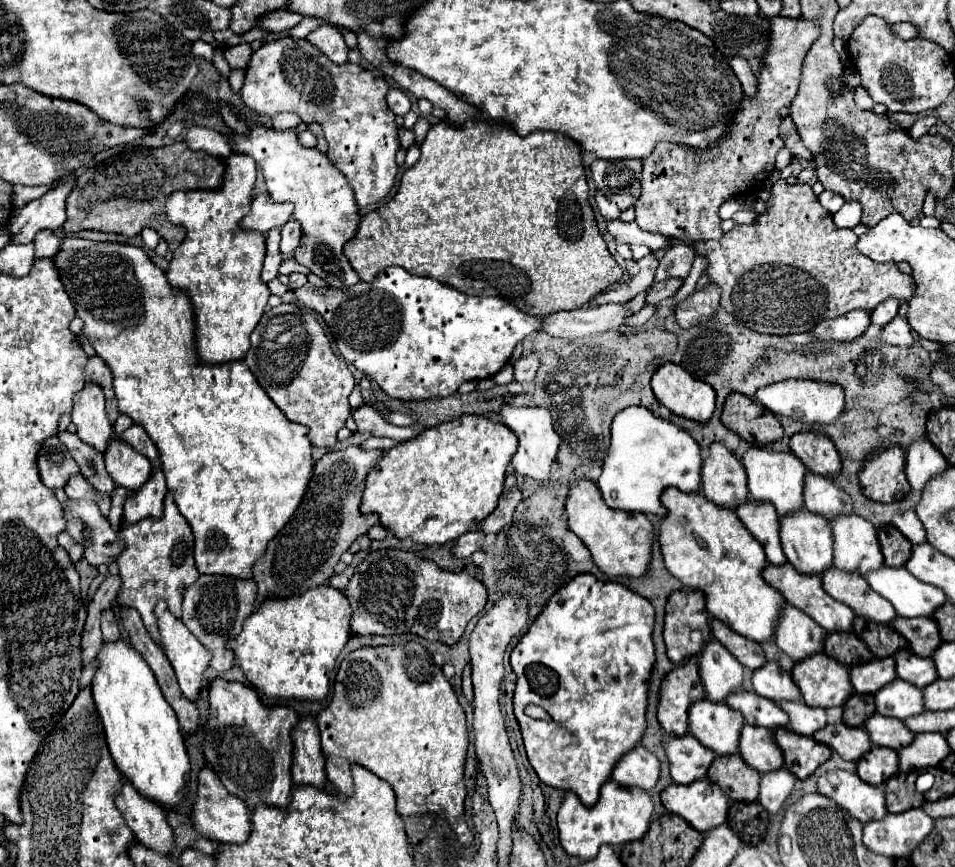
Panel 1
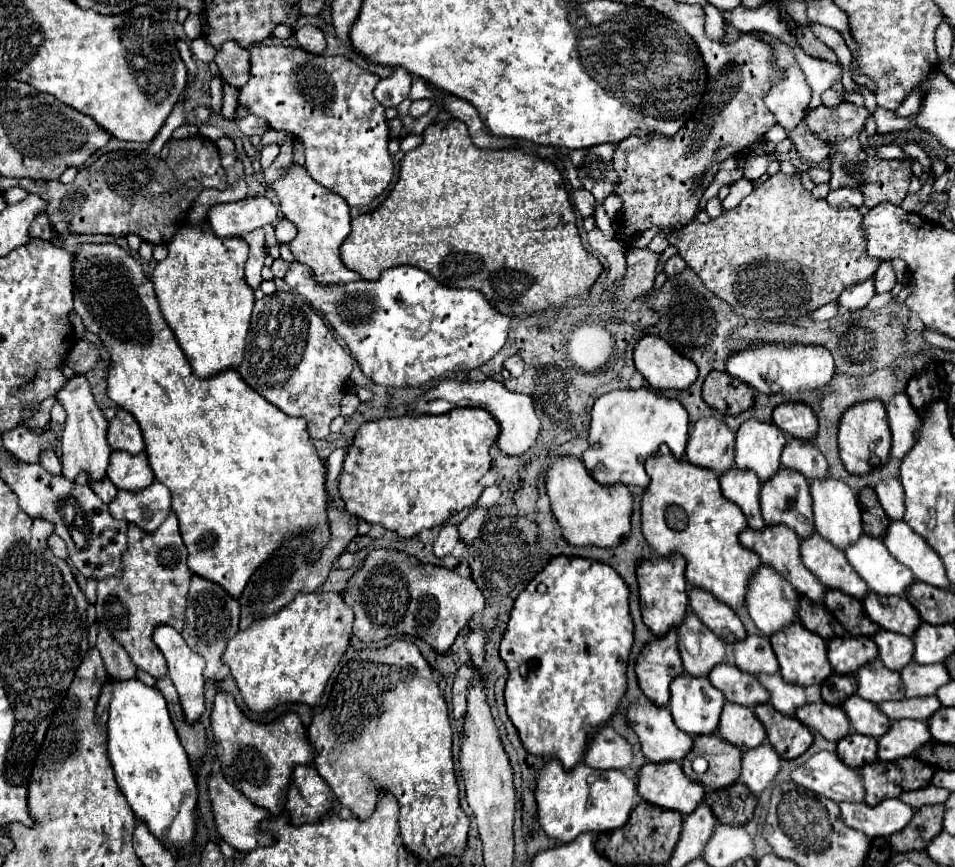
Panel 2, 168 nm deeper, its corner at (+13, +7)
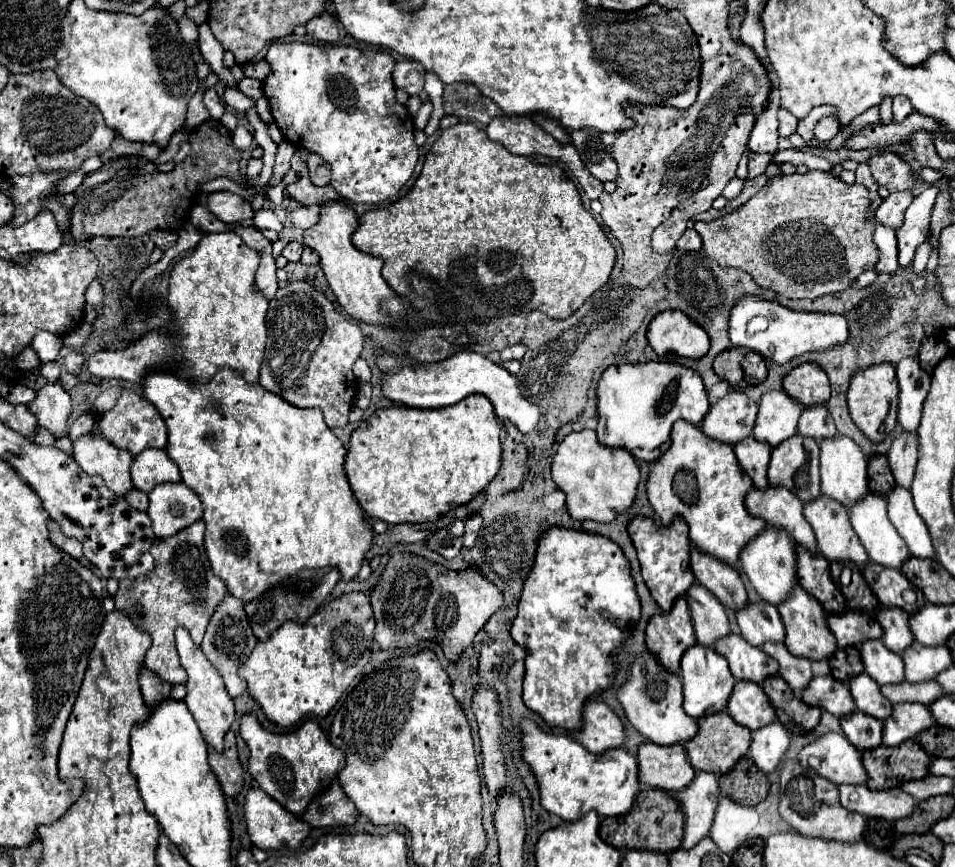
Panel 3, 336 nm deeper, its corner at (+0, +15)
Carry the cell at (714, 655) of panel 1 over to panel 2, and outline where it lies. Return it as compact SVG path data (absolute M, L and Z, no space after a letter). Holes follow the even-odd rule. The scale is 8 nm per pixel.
M692 613L686 615L678 631L678 649L684 663L684 671L692 677L708 677L710 669L724 663L724 643L704 627Z

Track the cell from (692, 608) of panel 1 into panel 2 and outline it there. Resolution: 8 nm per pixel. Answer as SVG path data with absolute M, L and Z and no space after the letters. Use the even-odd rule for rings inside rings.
M680 555L668 559L652 559L638 565L638 585L640 585L640 605L646 627L656 635L666 635L666 631L680 627L688 613L688 591L686 591L686 561Z

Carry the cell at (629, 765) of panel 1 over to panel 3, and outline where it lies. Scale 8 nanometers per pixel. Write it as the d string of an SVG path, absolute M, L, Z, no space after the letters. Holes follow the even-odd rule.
M593 697L583 707L583 725L575 731L575 737L591 753L603 753L623 745L625 729L619 717L601 699Z

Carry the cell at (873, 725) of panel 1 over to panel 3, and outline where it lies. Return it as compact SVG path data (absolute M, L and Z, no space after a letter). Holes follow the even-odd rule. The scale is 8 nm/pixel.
M859 673L855 681L849 681L849 689L859 711L881 721L891 715L891 701L883 697L877 681L873 681L867 673Z

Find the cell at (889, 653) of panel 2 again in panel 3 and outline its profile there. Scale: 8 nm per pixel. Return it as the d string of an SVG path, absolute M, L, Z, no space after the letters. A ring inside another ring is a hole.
M885 605L877 607L877 621L883 627L883 643L887 649L901 653L905 647L911 645L913 635L909 631L909 615L901 613L901 609L883 609Z

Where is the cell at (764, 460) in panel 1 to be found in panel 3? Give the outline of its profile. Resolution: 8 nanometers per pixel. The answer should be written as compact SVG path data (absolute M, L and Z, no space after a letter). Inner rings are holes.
M765 391L759 401L759 413L753 437L777 447L781 441L797 433L797 421L805 407L783 391Z

